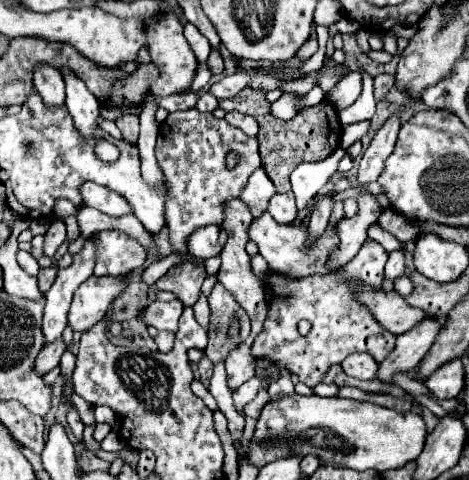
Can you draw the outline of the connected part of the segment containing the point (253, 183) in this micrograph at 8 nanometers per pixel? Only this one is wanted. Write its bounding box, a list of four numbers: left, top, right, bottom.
[241,167,275,217]

